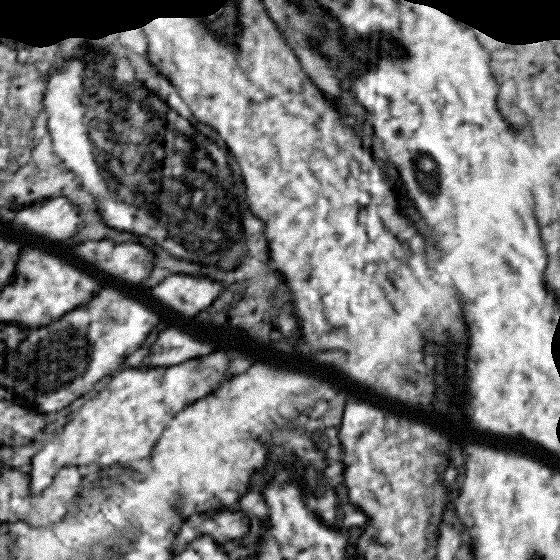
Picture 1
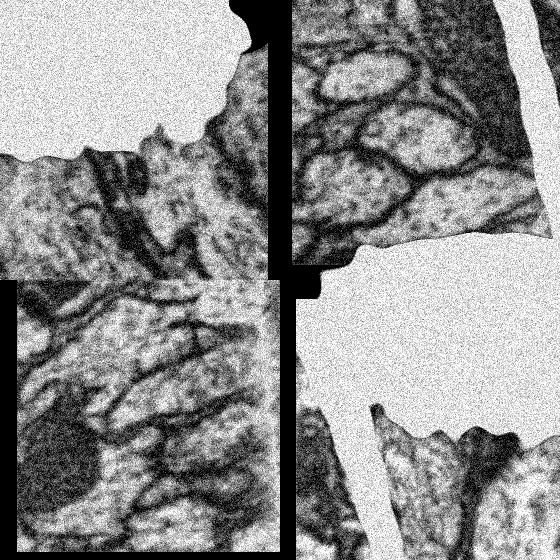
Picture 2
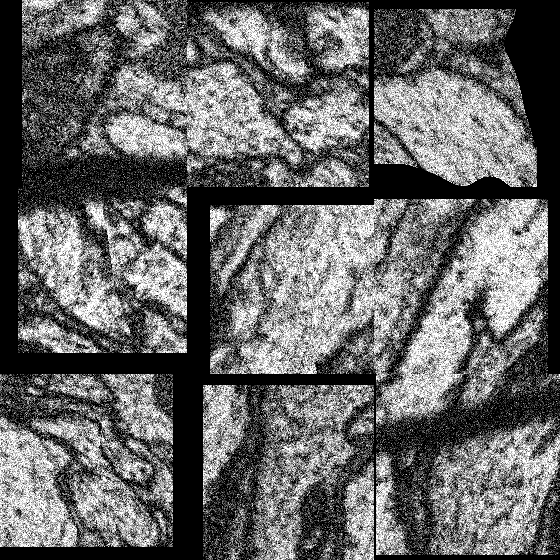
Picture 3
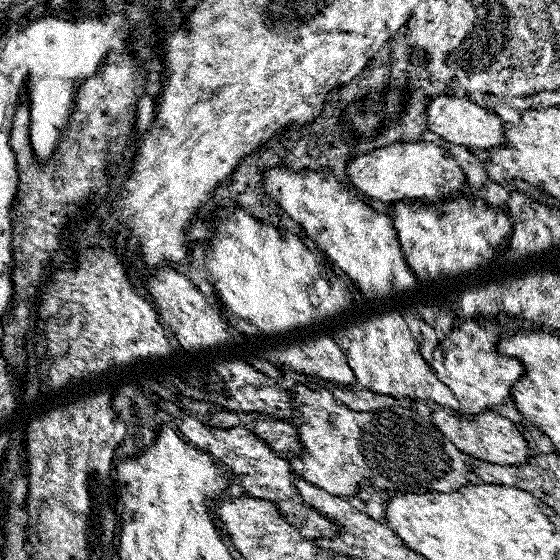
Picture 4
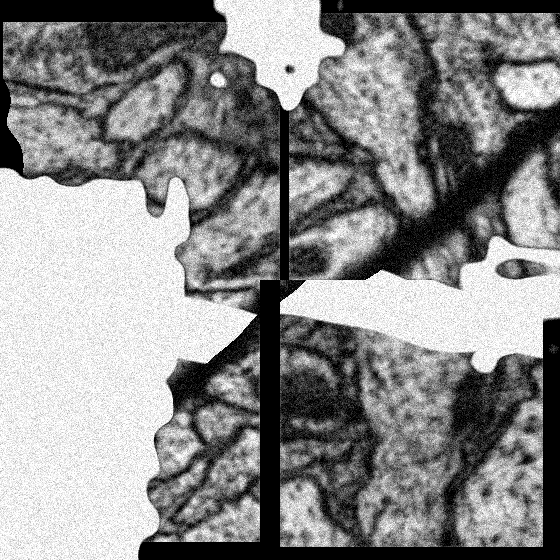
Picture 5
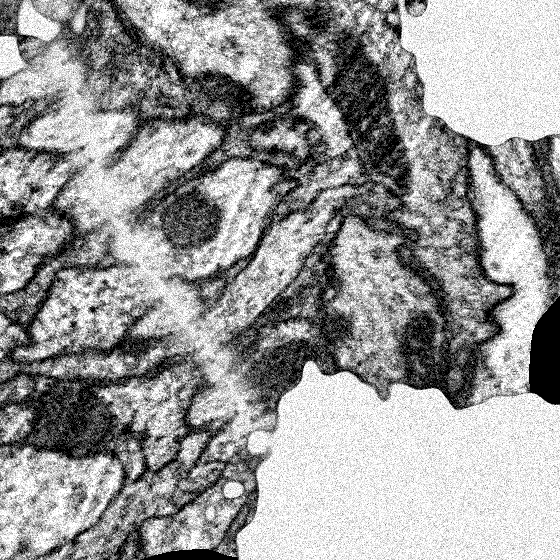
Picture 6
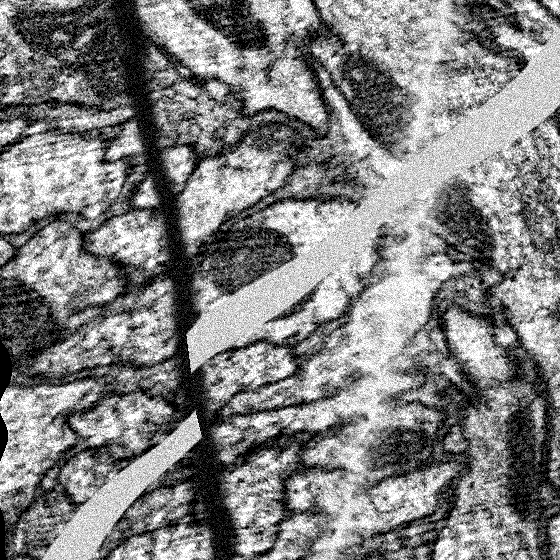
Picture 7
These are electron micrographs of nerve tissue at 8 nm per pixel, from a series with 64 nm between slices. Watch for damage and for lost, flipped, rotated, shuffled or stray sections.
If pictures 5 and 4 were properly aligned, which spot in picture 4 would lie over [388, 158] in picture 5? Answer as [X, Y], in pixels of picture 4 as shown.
[214, 143]

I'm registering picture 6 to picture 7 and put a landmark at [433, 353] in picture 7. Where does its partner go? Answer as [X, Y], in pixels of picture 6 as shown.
[328, 269]

